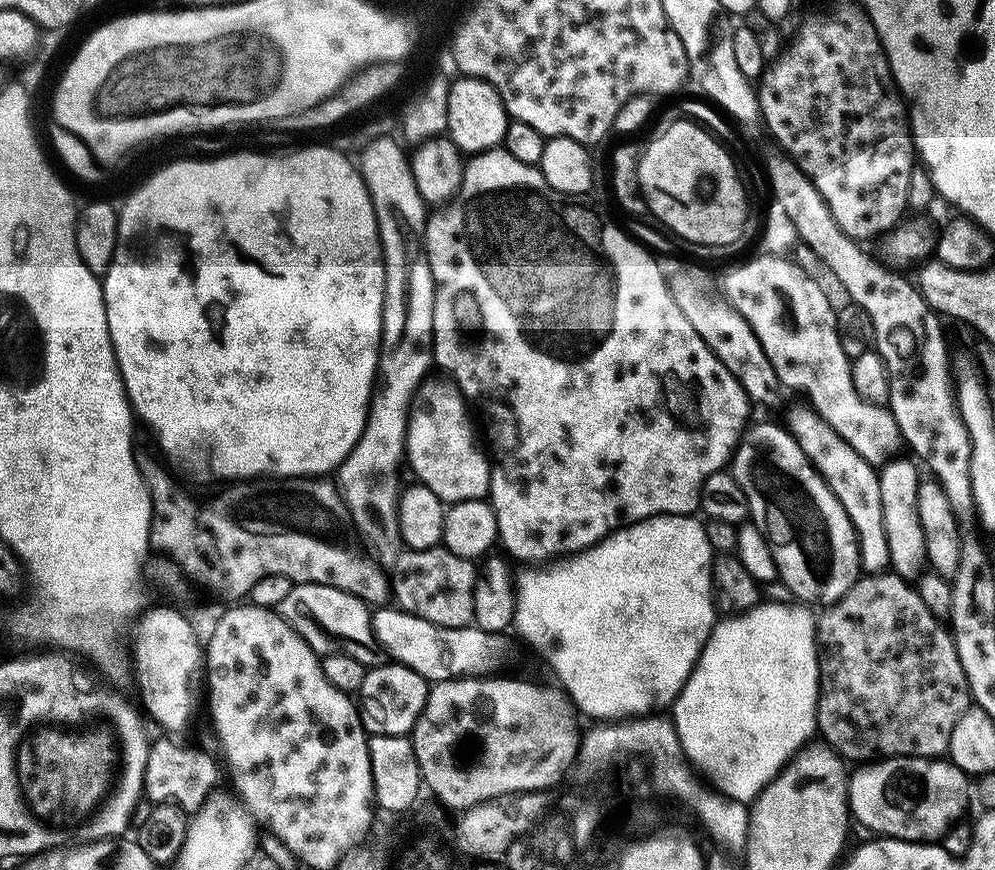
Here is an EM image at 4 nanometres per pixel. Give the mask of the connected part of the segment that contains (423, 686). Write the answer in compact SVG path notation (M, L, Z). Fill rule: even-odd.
M377 663L365 671L358 693L360 721L368 736L408 736L424 709L430 684L405 664L385 663Z

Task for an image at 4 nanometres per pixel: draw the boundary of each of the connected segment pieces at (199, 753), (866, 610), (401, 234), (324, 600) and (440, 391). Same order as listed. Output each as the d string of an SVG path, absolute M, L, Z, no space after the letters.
M160 738L152 745L143 793L152 804L177 804L185 812L195 814L205 807L204 799L216 784L216 760L202 749L176 740L180 738L168 739L172 740Z
M891 570L879 574L864 574L850 586L848 593L835 604L827 605L828 612L818 620L818 655L820 658L820 698L816 701L816 723L818 732L827 743L831 744L841 756L849 761L872 762L877 758L890 756L923 756L925 758L940 758L947 753L950 734L954 734L954 722L962 718L962 714L970 706L966 674L962 670L962 662L958 662L956 644L952 641L951 633L942 625L941 617L928 609L922 602L919 591L910 586L909 581L903 580Z
M391 135L377 136L367 141L364 153L358 159L358 167L360 176L364 180L365 186L372 199L374 206L374 214L376 215L376 225L378 226L378 234L380 235L380 251L384 253L384 288L392 288L392 296L384 296L384 304L392 304L392 312L388 312L388 332L381 330L380 341L385 340L424 340L424 349L431 353L432 350L432 323L434 322L434 294L436 293L436 283L432 281L432 271L428 265L428 255L424 253L424 225L426 223L426 201L418 194L418 186L414 182L414 174L412 173L412 161L409 153L400 149L401 141L394 140Z
M293 584L290 594L280 604L278 609L284 621L295 628L299 636L307 637L308 616L328 636L340 640L339 647L347 652L349 656L358 658L365 666L377 663L381 655L382 647L377 640L375 630L372 628L372 615L369 605L359 600L354 594L346 590L338 590L334 586L325 584Z
M425 379L416 389L411 399L407 416L407 432L404 438L406 464L412 467L417 481L425 484L439 500L455 502L458 500L482 500L489 495L492 483L492 469L489 457L476 445L476 432L472 429L472 420L468 417L468 408L464 405L465 393L451 379Z

